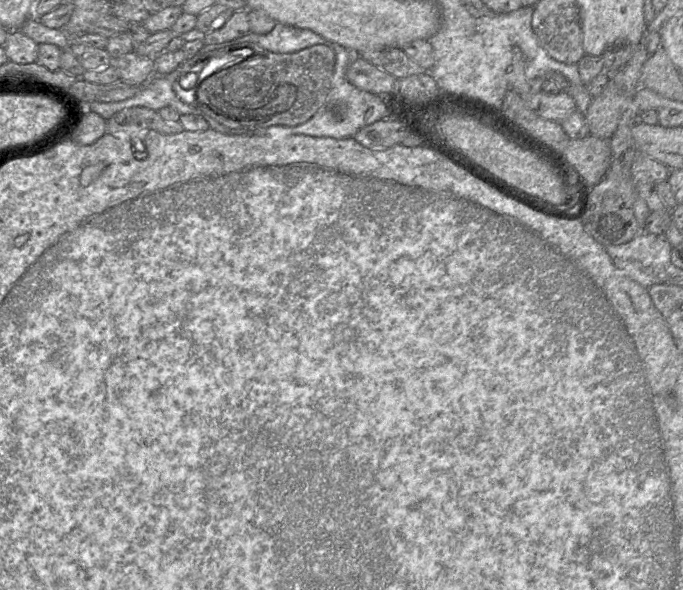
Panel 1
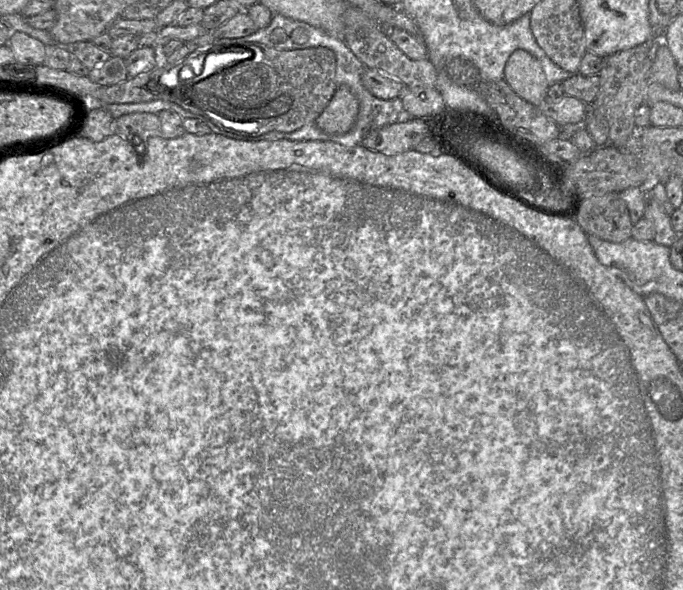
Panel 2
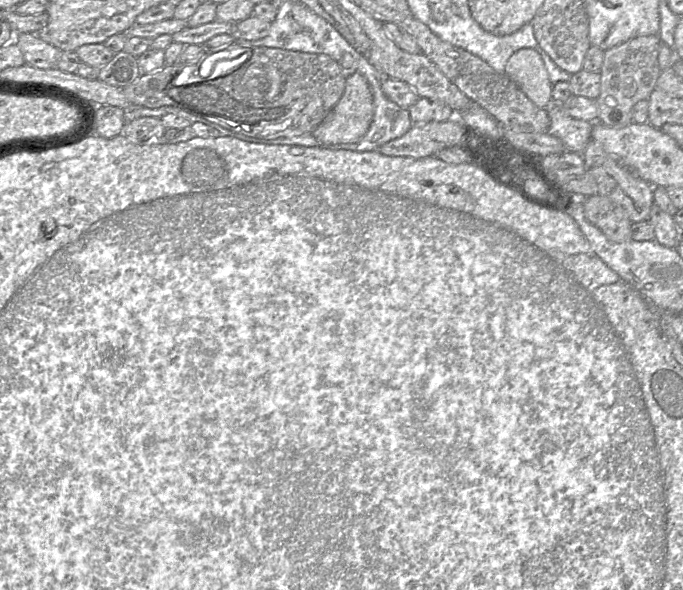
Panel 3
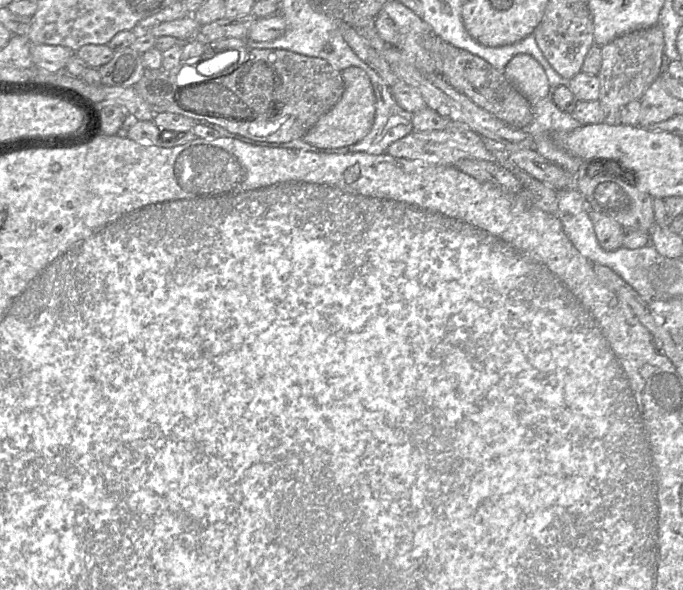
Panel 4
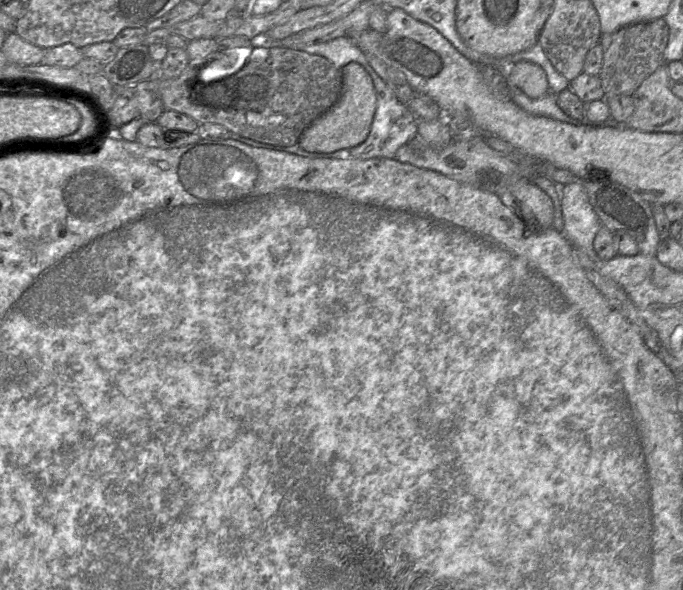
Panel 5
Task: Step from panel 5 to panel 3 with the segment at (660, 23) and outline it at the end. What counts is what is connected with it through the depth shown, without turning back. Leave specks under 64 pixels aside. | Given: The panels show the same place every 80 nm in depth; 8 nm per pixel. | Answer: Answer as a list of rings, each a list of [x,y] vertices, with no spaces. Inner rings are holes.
[[[659,35],[640,36],[604,51],[600,94],[597,98],[598,122],[613,128],[623,128],[634,123],[634,105],[649,98],[661,73],[658,63],[660,42]]]

